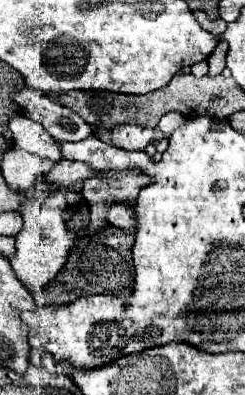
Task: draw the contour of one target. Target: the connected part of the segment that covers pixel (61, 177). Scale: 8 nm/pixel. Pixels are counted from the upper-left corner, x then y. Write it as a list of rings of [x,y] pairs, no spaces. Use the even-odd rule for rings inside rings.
[[[58,161],[58,165],[46,173],[46,181],[60,185],[60,187],[70,187],[74,183],[82,183],[82,179],[88,179],[92,175],[92,167],[86,163],[78,161]]]

